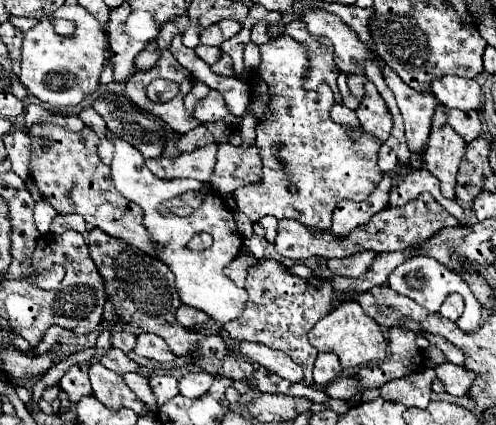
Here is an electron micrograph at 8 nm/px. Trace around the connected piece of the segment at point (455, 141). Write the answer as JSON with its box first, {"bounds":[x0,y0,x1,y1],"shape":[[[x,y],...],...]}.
{"bounds":[424,103,466,199],"shape":[[[438,103],[432,117],[432,131],[428,139],[428,147],[424,151],[424,167],[440,181],[440,191],[444,197],[454,199],[456,173],[460,159],[466,151],[464,139],[454,133],[454,129],[446,121],[446,107]]]}

